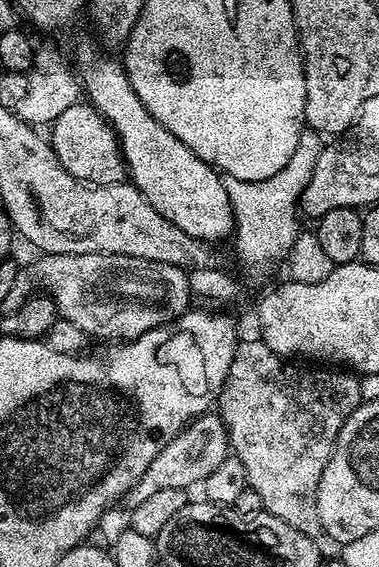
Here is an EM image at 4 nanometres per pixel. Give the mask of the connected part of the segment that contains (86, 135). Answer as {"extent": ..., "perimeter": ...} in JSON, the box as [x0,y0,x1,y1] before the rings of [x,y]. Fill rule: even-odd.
{"extent":[47,103,126,185],"perimeter":[[[78,103],[67,107],[67,111],[53,121],[47,140],[61,166],[75,175],[75,179],[88,181],[91,185],[119,185],[126,180],[125,156],[121,153],[121,144],[117,142],[117,133],[92,105]]]}

